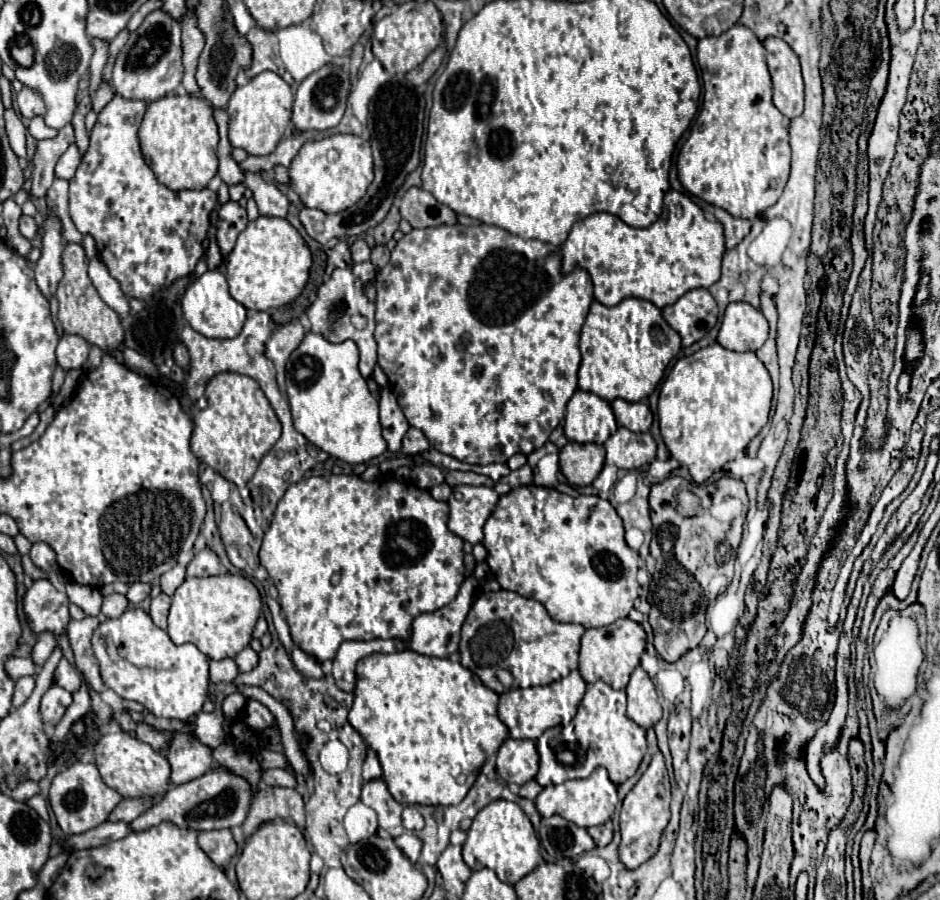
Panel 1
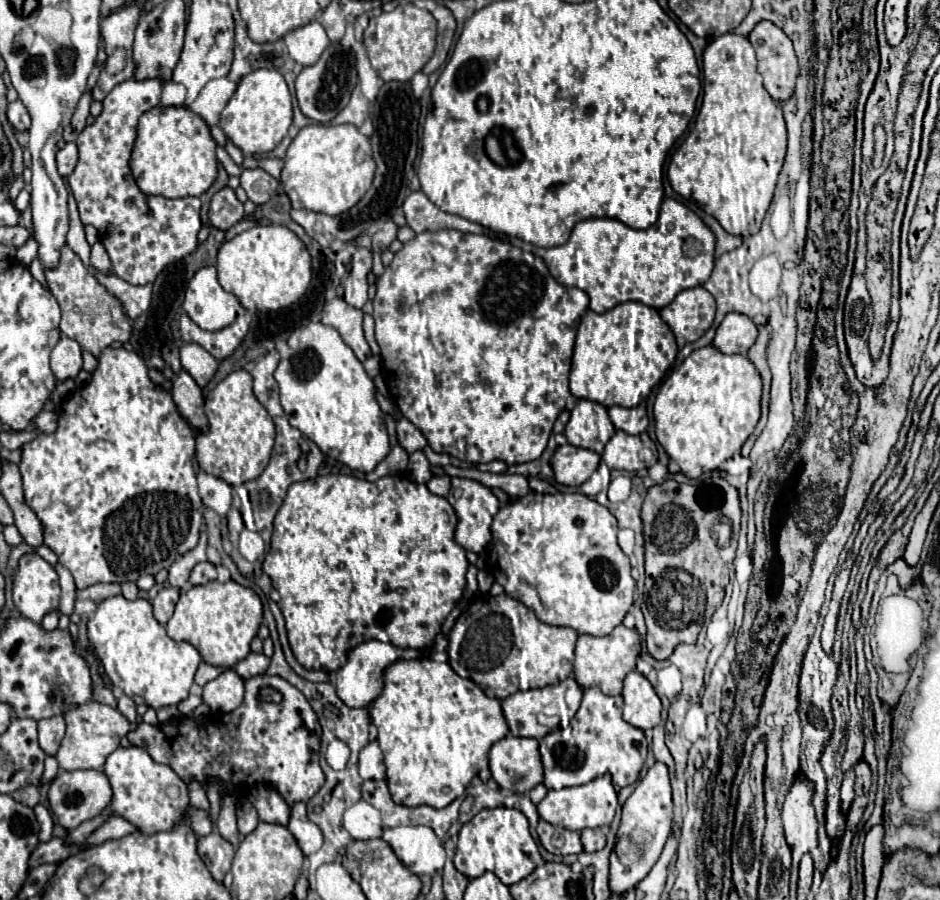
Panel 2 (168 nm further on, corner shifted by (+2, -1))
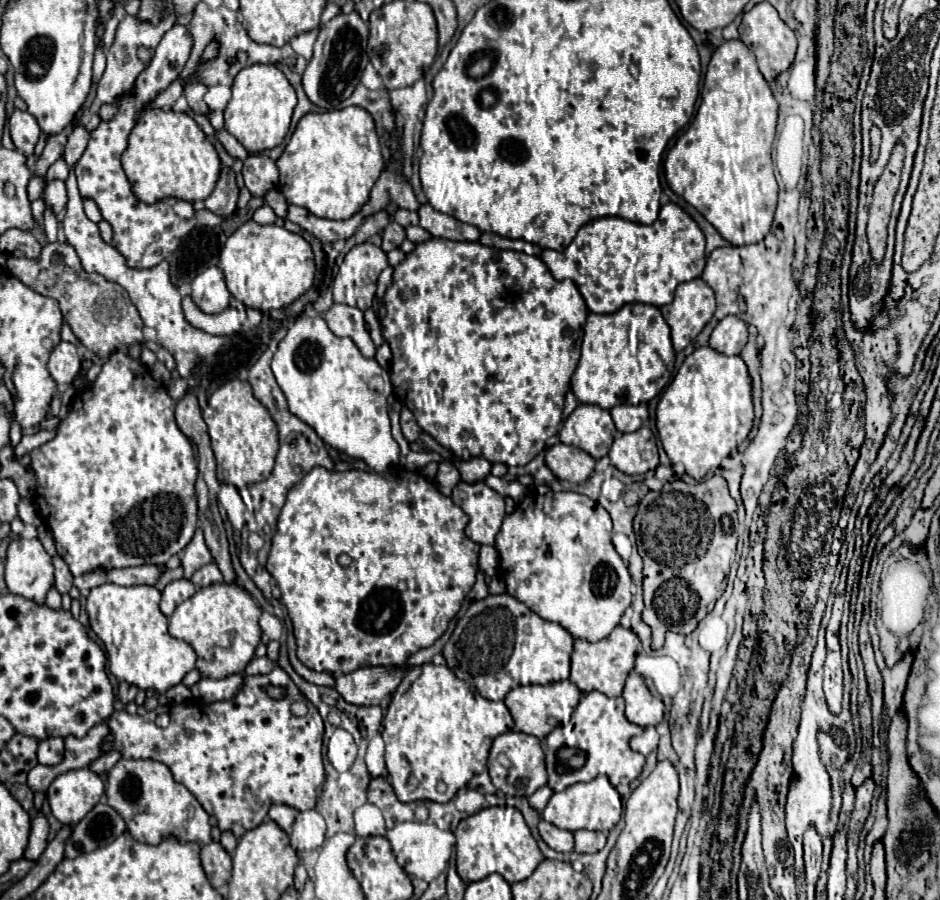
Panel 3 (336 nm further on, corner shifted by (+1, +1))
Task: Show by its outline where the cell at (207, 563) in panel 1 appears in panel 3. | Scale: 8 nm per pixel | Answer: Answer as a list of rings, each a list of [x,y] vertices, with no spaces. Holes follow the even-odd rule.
[[[214,562],[202,566],[200,570],[194,572],[192,576],[192,582],[198,586],[198,588],[204,588],[204,586],[210,586],[210,584],[216,584],[216,582],[222,582],[222,574],[218,570],[218,566]]]

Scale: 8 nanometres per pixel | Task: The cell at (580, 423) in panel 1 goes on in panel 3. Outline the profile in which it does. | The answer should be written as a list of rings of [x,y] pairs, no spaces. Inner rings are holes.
[[[578,404],[576,410],[564,420],[558,438],[562,444],[576,446],[588,452],[594,460],[608,454],[614,442],[614,422],[610,412],[592,404]]]

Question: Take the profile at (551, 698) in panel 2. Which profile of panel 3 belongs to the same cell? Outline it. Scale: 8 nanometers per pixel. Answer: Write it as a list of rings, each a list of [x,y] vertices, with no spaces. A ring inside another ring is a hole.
[[[562,680],[556,684],[548,684],[548,686],[518,686],[512,692],[508,692],[508,696],[504,698],[504,704],[510,710],[514,724],[516,724],[514,728],[518,732],[532,734],[536,738],[544,738],[544,736],[548,736],[548,732],[552,728],[564,726],[570,722],[580,696],[582,696],[582,692],[570,680]]]

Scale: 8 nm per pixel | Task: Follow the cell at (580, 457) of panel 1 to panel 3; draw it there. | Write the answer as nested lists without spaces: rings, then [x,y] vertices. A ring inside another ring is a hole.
[[[558,442],[546,450],[546,466],[558,480],[580,484],[592,476],[596,460],[576,446]]]

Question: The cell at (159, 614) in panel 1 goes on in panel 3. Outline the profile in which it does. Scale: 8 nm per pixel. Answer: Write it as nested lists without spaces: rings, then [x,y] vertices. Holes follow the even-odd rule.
[[[186,578],[170,582],[170,584],[164,588],[164,592],[162,592],[162,602],[160,602],[162,614],[164,614],[164,616],[172,616],[174,608],[176,608],[180,602],[188,600],[194,592],[196,592],[194,584],[192,584],[190,580],[186,580]]]

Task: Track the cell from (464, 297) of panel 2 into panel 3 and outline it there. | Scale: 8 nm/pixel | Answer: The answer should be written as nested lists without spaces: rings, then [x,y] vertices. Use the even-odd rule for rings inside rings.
[[[432,238],[428,242],[418,244],[416,250],[410,252],[406,260],[394,268],[394,282],[386,290],[384,308],[386,308],[386,316],[382,318],[382,336],[392,348],[390,378],[392,378],[394,392],[402,390],[404,406],[412,410],[416,422],[426,434],[430,434],[438,444],[442,444],[446,450],[454,452],[460,458],[484,456],[492,464],[502,462],[506,466],[524,466],[538,452],[544,450],[546,440],[558,432],[558,426],[562,422],[564,396],[570,388],[570,376],[576,370],[576,364],[580,360],[578,346],[582,340],[584,320],[588,316],[586,302],[572,280],[562,280],[562,282],[554,280],[550,270],[540,258],[528,256],[524,252],[494,250],[478,242],[452,242],[444,238]]]

